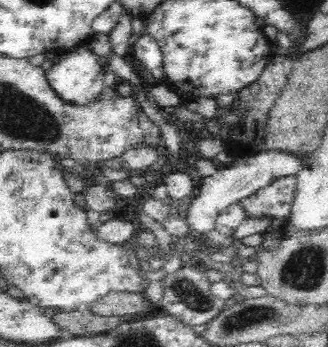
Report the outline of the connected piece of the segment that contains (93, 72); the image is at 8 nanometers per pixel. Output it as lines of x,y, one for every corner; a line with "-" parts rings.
78,44
60,52
60,58
46,72
60,98
86,104
102,92
108,70
100,66
100,58
86,44

